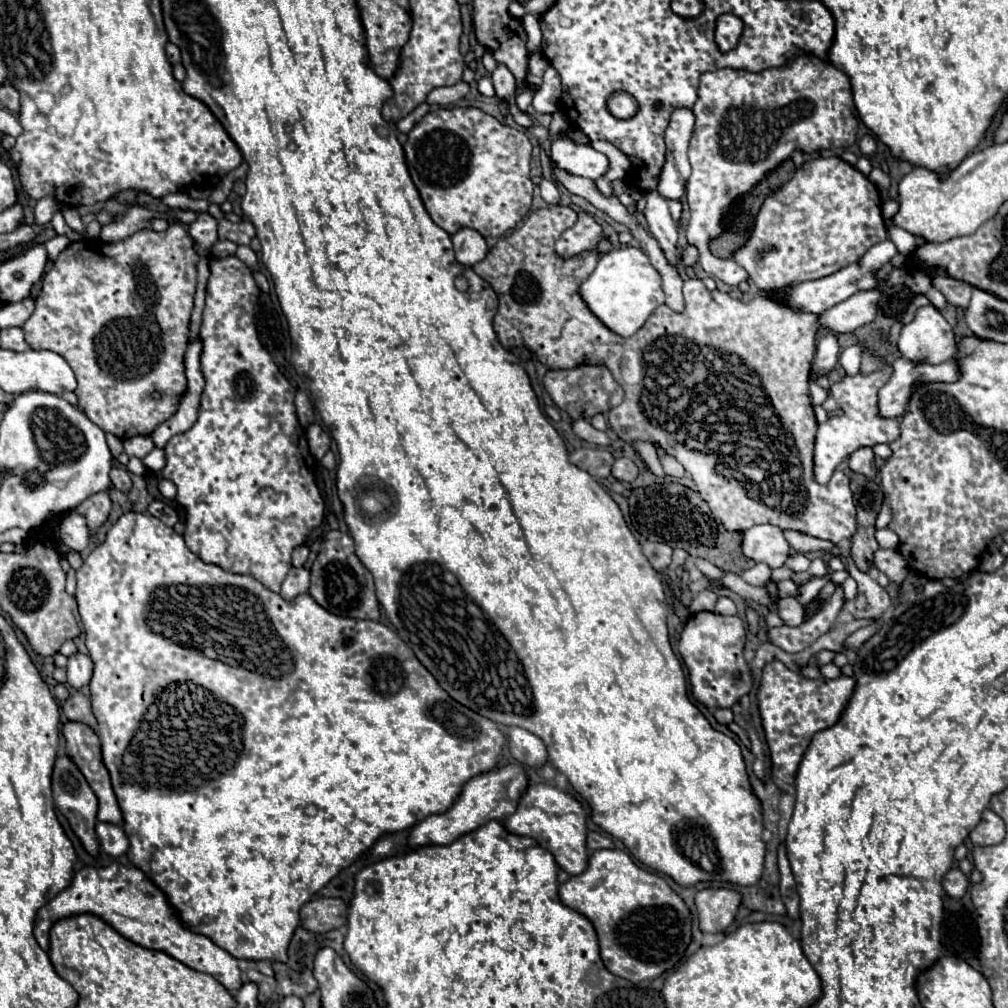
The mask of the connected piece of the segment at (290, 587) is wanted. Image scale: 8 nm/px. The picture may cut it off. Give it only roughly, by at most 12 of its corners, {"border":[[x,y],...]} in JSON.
{"border":[[291,568],[281,596],[291,600],[309,590],[309,570]]}

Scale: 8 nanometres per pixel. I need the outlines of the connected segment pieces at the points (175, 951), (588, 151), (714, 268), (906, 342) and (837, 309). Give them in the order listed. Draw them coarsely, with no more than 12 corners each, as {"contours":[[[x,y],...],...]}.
{"contours":[[[83,868],[35,918],[95,914],[127,940],[243,986],[237,960],[181,926],[137,868]],[[553,132],[551,160],[559,170],[591,180],[609,162],[591,146]],[[813,54],[701,76],[687,242],[795,150],[853,144],[847,74]],[[931,304],[901,328],[905,358],[941,364],[957,352],[953,328]],[[863,290],[819,314],[819,332],[869,324],[881,292]]]}

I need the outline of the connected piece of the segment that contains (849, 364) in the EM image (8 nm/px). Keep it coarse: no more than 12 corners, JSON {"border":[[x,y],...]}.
{"border":[[863,344],[841,352],[839,362],[847,372],[859,372]]}

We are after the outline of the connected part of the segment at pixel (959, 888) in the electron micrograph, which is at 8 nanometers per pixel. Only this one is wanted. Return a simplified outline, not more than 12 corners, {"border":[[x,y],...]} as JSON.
{"border":[[959,868],[943,878],[951,898],[961,898],[969,888],[969,878]]}

